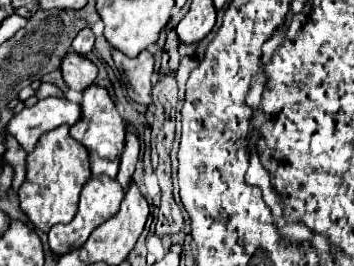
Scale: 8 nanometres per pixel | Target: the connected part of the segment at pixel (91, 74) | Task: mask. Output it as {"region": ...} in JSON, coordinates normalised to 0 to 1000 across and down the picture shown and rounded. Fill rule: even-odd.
{"region":[[[218,195],[184,203],[184,226],[172,233],[172,271],[189,323],[223,346],[234,346],[274,293],[274,248]]]}

